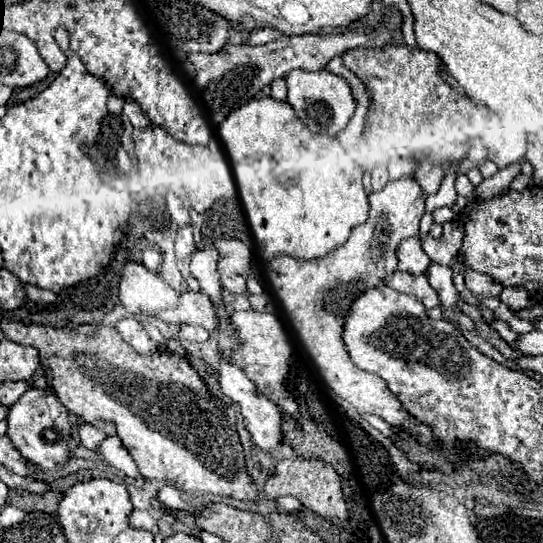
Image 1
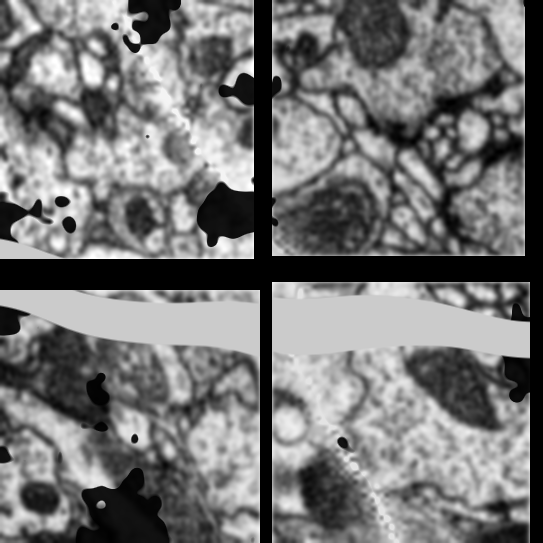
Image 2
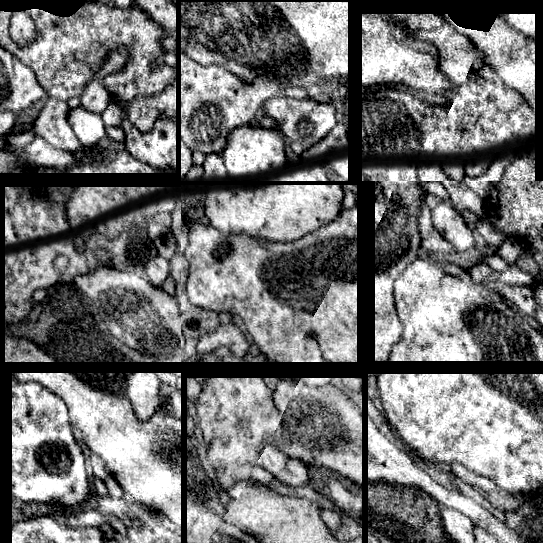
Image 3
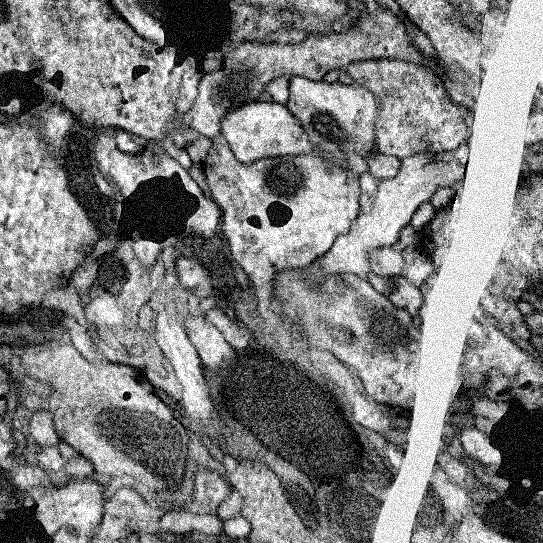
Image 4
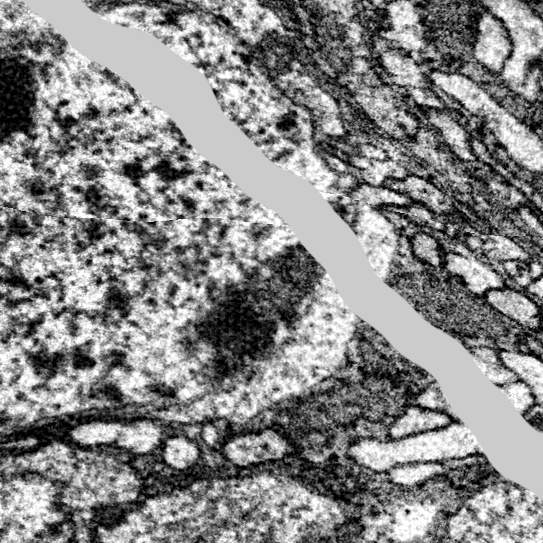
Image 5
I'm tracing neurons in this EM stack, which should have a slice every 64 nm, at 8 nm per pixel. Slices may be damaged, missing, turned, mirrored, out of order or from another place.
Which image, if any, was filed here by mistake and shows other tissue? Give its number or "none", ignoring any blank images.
5

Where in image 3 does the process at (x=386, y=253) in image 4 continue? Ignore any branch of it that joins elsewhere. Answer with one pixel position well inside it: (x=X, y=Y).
(x=451, y=224)

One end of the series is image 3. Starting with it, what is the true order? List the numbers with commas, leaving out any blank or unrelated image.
3, 2, 1, 4

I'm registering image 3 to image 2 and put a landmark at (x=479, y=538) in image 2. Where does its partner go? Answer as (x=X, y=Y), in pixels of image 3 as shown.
(x=512, y=515)

